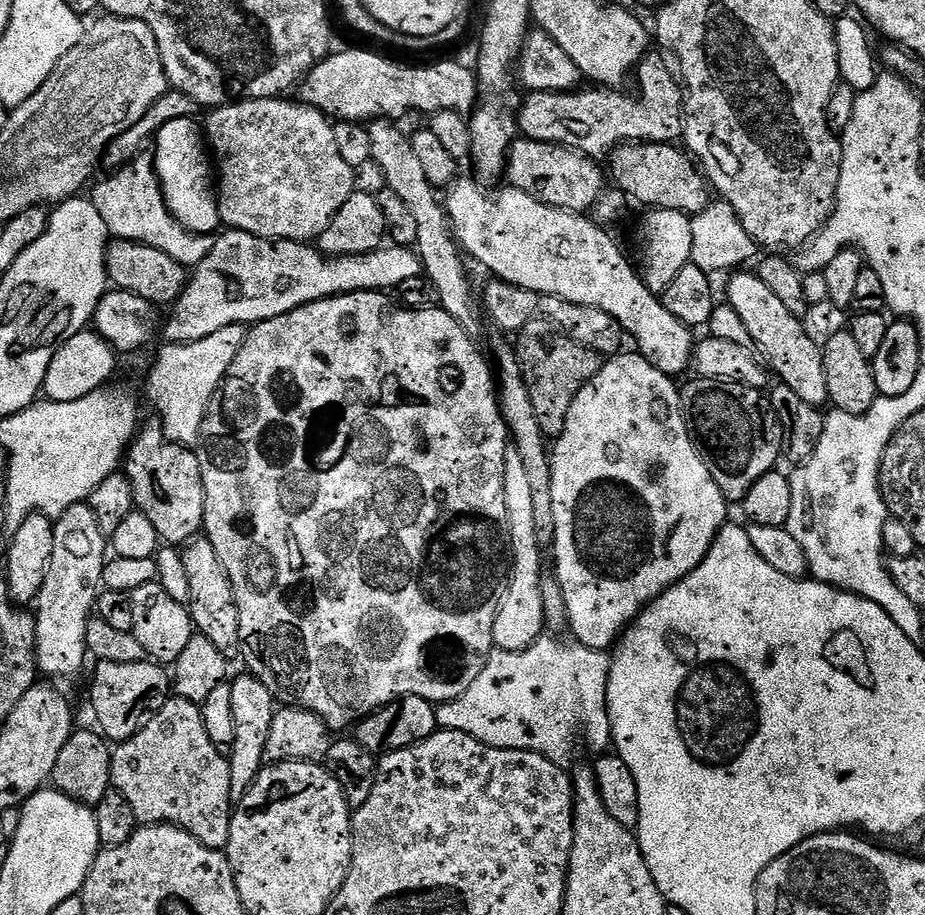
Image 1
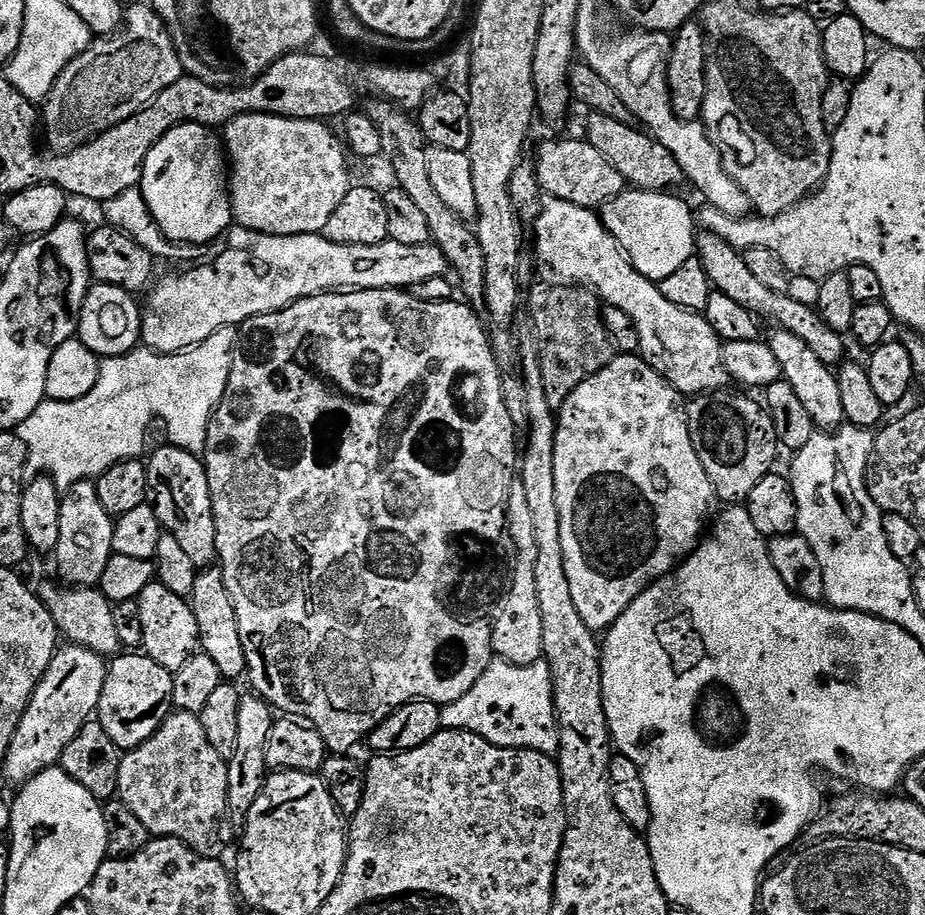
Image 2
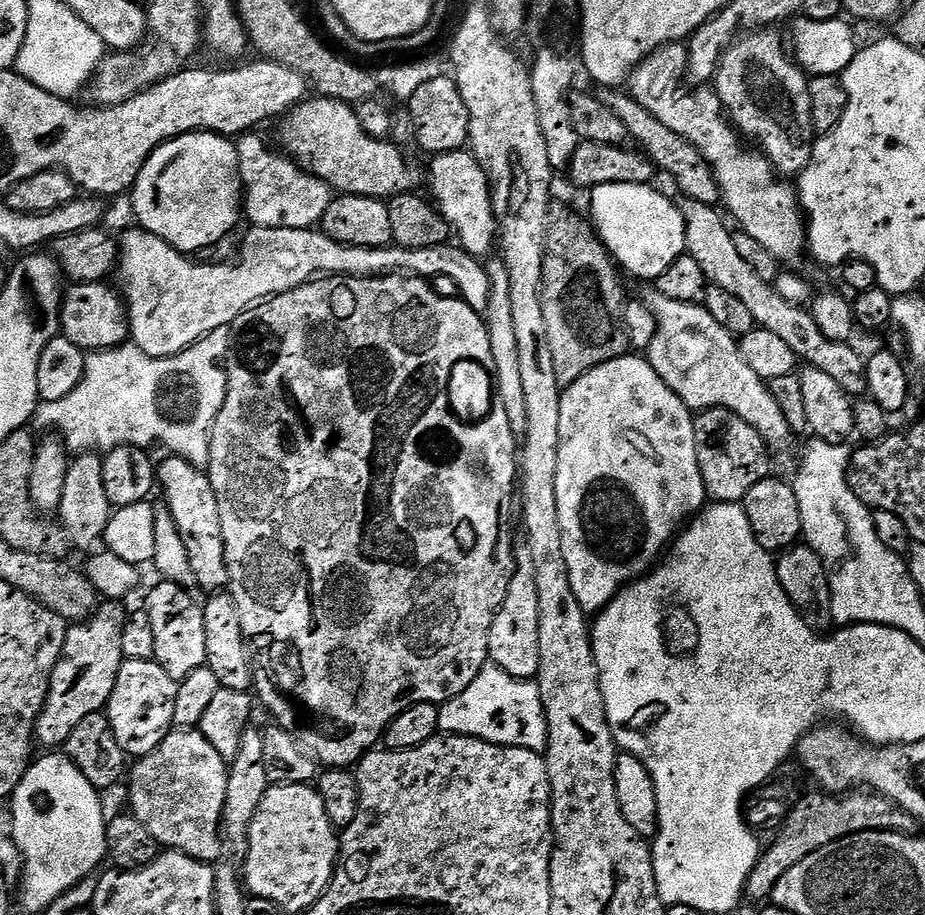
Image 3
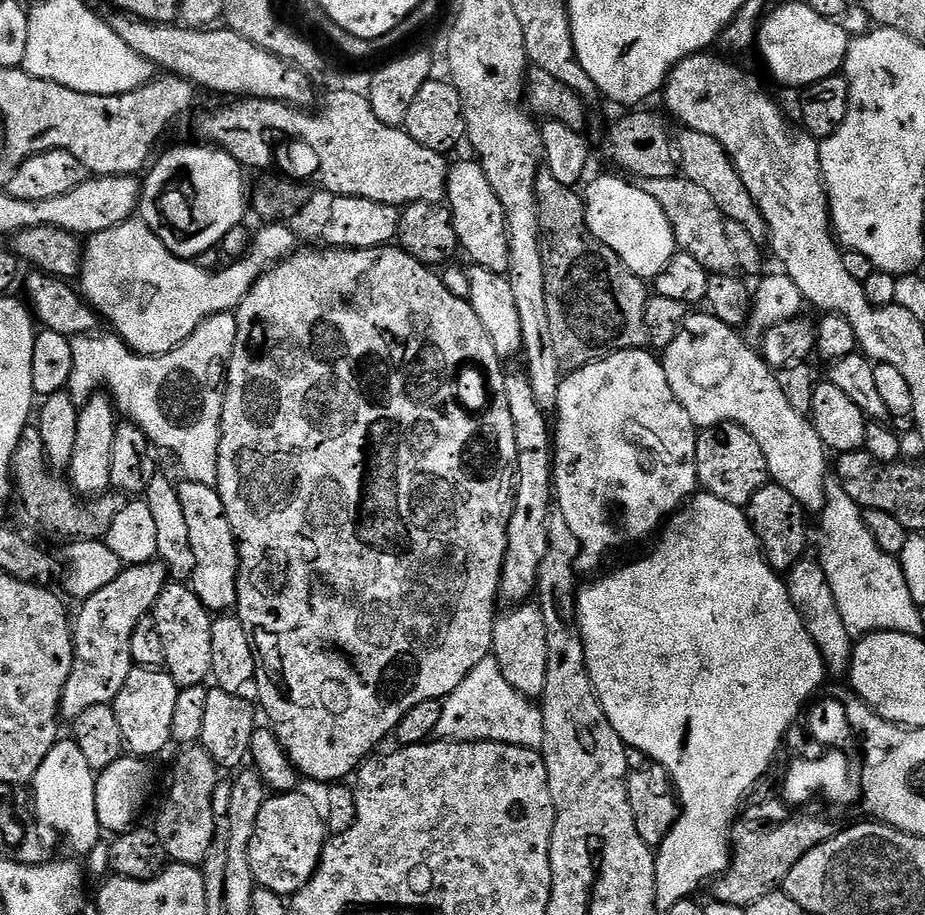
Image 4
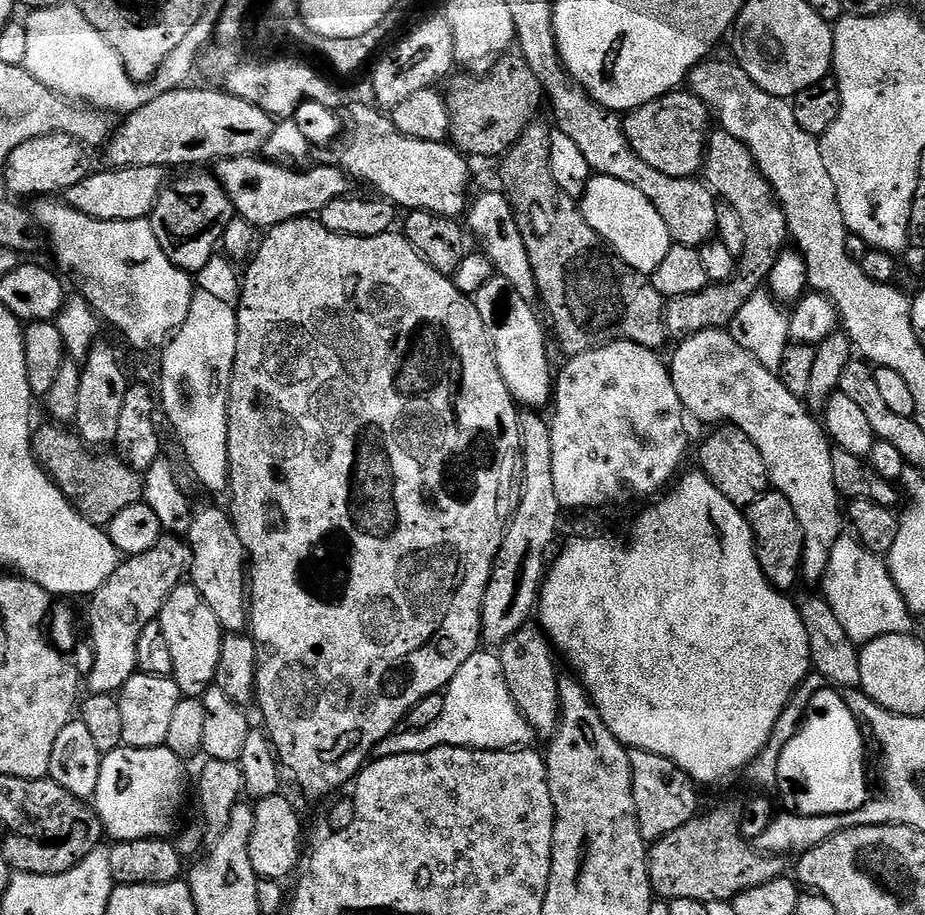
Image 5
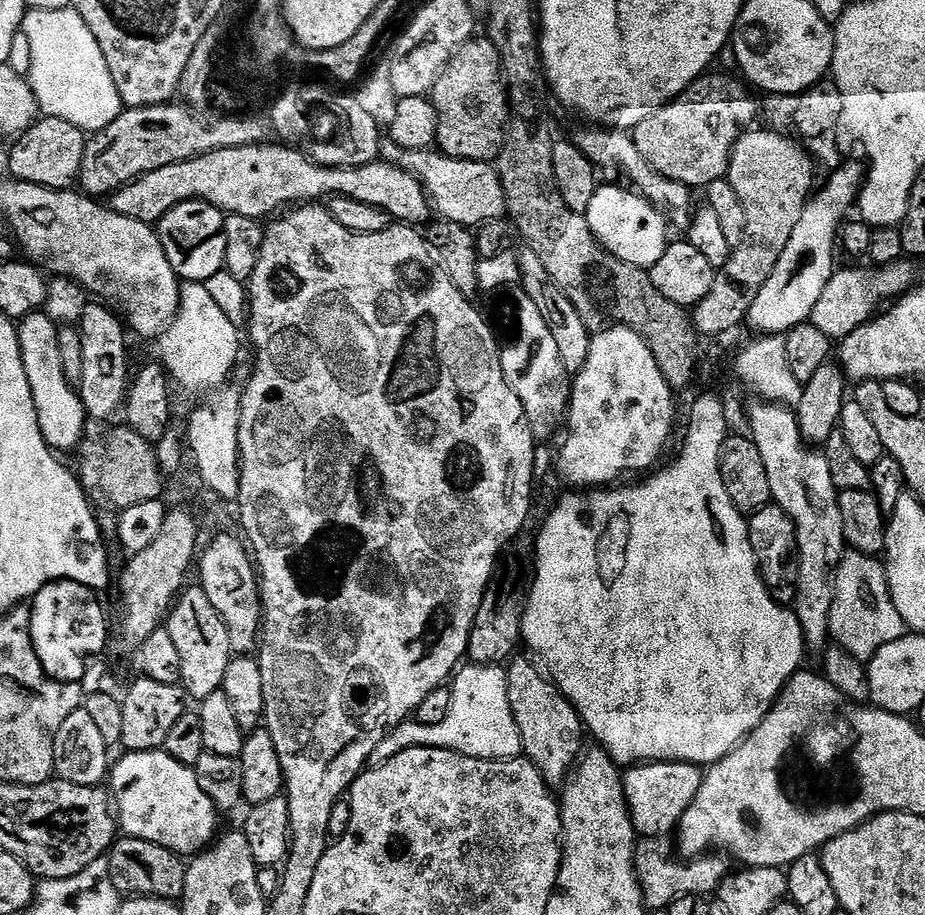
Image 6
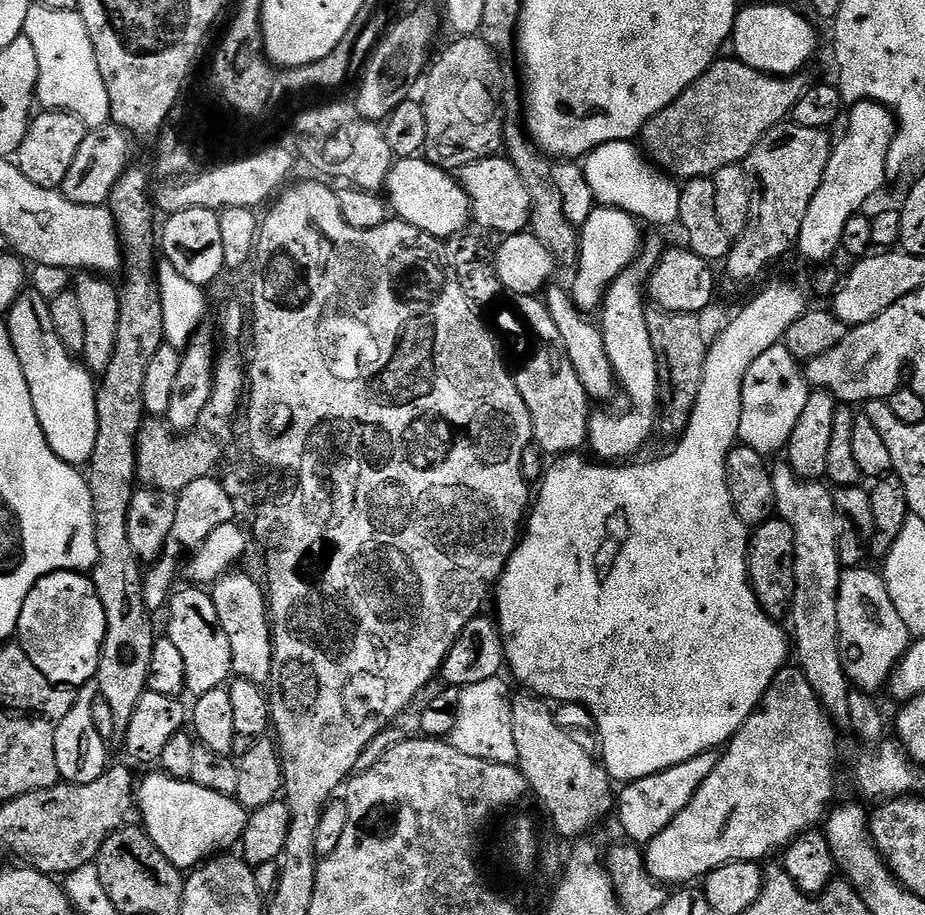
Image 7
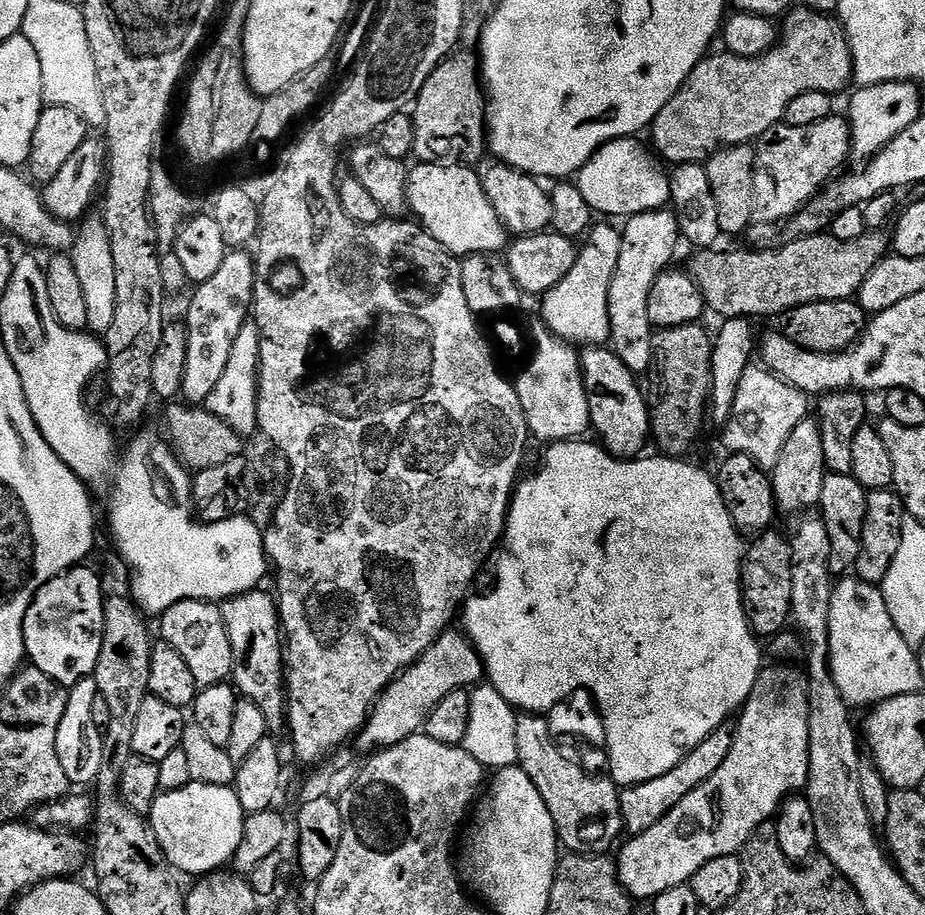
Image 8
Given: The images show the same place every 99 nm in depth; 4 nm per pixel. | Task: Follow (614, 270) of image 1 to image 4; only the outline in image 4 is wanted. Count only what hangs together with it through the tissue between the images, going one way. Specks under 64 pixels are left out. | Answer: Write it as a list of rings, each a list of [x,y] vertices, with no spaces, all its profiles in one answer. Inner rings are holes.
[[[696,310],[693,314],[685,315],[684,322],[680,326],[680,332],[668,348],[663,349],[662,363],[666,370],[666,378],[670,382],[670,390],[674,390],[674,398],[678,398],[678,402],[682,402],[682,410],[686,410],[686,414],[690,414],[692,423],[696,425],[697,429],[703,430],[714,426],[715,424],[737,424],[742,426],[754,438],[754,442],[758,442],[758,446],[762,446],[762,454],[766,454],[766,466],[768,467],[769,477],[778,486],[782,486],[782,490],[790,490],[790,494],[794,494],[794,498],[798,498],[798,502],[804,507],[805,513],[819,514],[824,508],[824,493],[826,491],[826,481],[830,476],[830,456],[826,451],[822,438],[818,438],[816,428],[813,426],[811,419],[805,413],[794,410],[790,406],[790,402],[786,402],[786,394],[782,394],[782,386],[778,386],[776,381],[776,372],[768,367],[768,363],[764,361],[763,356],[755,347],[752,348],[747,344],[749,341],[743,335],[737,332],[737,329],[732,328],[726,322],[722,322],[714,315],[709,314],[704,310]]]

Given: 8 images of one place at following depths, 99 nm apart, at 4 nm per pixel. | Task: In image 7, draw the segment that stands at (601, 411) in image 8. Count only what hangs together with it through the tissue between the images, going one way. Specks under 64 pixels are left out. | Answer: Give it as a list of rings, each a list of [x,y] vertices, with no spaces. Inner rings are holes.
[[[556,287],[547,289],[546,314],[554,318],[554,326],[558,326],[560,343],[564,345],[566,354],[570,358],[570,366],[574,366],[578,374],[578,382],[582,382],[589,401],[612,400],[616,395],[619,397],[622,389],[614,374],[614,366],[610,366],[610,358],[606,354],[606,342],[599,327],[593,321],[592,324],[588,321],[591,319],[581,312],[580,307],[573,302],[571,295],[565,289],[563,292],[562,289]]]

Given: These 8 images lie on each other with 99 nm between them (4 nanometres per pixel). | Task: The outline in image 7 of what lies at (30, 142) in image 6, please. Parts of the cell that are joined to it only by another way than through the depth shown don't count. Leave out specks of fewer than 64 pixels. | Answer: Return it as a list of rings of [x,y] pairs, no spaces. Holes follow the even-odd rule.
[[[37,111],[26,130],[26,138],[22,138],[22,146],[18,146],[14,163],[18,170],[22,170],[22,174],[26,174],[26,178],[30,178],[30,182],[34,182],[34,186],[63,189],[66,173],[74,163],[74,157],[78,155],[78,149],[89,130],[82,118],[78,118],[73,112]]]

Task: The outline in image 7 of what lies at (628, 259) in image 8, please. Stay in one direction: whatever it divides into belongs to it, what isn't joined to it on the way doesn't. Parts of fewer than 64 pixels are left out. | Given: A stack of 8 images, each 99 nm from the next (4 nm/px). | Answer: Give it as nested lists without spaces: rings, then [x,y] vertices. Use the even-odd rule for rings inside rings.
[[[656,236],[647,237],[642,251],[604,294],[604,303],[599,309],[598,327],[606,342],[606,354],[610,358],[610,366],[614,366],[614,374],[622,389],[632,403],[632,412],[625,416],[607,416],[600,412],[588,421],[589,449],[597,452],[604,462],[624,462],[632,456],[652,436],[652,427],[658,424],[658,405],[660,402],[660,379],[658,378],[658,362],[654,354],[654,346],[650,342],[648,329],[649,309],[646,304],[646,285],[649,276],[660,261],[662,247]]]

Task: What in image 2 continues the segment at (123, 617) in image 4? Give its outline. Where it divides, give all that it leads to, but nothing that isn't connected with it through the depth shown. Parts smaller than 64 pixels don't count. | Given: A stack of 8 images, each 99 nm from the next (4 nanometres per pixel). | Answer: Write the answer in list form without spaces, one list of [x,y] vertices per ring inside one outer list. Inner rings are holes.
[[[71,642],[65,645],[57,651],[46,674],[42,674],[40,685],[26,706],[26,714],[22,714],[22,722],[18,722],[18,730],[14,730],[2,772],[15,786],[23,786],[38,773],[57,767],[62,750],[74,742],[74,734],[93,719],[100,707],[102,686],[106,686],[108,673],[105,657]]]

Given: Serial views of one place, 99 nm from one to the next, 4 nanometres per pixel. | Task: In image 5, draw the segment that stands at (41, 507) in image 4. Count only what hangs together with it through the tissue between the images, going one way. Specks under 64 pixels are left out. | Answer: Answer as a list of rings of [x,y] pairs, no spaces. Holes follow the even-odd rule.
[[[51,426],[52,428],[37,427],[32,434],[32,454],[36,461],[40,463],[41,468],[52,477],[57,488],[62,490],[62,494],[70,503],[85,516],[90,523],[107,526],[122,510],[130,506],[141,503],[144,498],[144,478],[141,473],[136,472],[129,464],[124,463],[119,455],[112,456],[91,456],[84,452],[86,445],[75,431],[65,430],[60,426]]]

